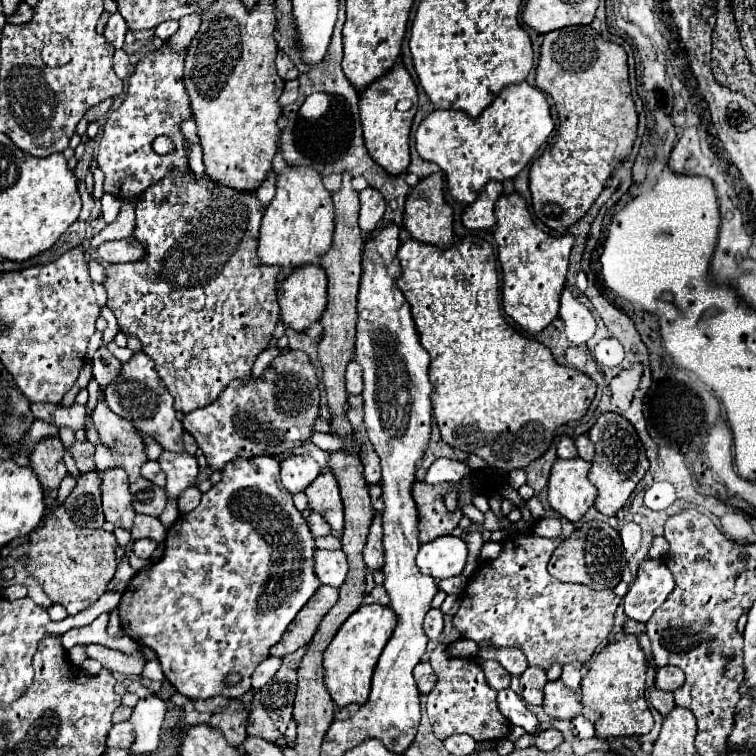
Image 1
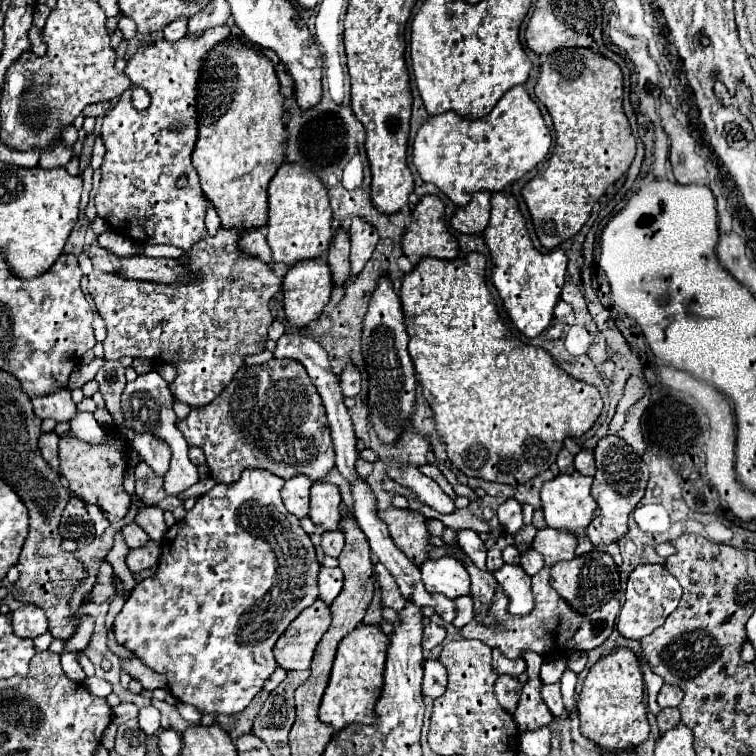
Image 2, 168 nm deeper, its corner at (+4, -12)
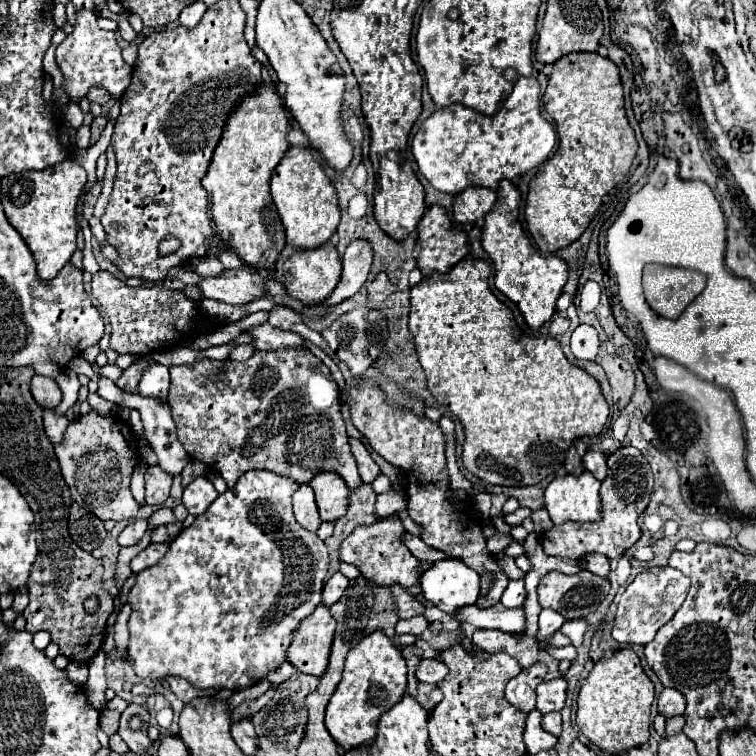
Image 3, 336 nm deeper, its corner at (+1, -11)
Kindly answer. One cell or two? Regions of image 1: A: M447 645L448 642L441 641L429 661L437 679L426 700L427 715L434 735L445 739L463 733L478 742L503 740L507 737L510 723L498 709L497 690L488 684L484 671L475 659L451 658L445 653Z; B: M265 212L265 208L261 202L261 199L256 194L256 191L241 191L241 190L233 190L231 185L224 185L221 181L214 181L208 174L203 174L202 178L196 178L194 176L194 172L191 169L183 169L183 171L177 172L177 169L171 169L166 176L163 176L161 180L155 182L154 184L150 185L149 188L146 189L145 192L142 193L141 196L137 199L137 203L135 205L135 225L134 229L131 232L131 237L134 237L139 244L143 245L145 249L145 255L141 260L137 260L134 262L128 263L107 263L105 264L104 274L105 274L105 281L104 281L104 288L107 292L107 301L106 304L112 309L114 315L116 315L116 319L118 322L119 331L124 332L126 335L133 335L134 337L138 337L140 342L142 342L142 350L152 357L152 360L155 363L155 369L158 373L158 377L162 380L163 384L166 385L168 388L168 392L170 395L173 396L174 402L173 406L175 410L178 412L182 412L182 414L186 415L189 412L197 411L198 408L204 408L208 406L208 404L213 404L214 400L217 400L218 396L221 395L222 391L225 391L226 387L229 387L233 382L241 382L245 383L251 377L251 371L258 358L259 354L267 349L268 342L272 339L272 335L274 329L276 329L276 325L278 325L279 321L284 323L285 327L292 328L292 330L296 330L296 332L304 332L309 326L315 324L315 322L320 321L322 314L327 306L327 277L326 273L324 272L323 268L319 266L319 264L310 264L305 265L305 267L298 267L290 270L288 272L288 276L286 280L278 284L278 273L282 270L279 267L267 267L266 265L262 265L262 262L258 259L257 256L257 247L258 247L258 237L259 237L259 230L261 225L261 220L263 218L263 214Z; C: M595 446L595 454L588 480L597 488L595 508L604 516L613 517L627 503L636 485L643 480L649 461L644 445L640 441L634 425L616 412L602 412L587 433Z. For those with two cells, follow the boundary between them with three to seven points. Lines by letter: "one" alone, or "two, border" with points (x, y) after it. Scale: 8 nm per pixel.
A: one
B: two, border (278, 284), (276, 286), (276, 301), (278, 305), (278, 318), (280, 320)
C: one

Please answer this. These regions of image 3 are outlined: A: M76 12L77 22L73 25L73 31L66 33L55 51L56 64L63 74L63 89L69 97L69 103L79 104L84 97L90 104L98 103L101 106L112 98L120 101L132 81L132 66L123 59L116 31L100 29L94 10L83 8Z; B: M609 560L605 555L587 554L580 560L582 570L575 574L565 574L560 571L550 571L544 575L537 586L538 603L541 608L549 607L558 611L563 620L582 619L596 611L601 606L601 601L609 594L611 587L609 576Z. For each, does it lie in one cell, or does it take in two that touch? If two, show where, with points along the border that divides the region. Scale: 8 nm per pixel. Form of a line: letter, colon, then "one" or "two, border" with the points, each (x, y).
A: two, border (86, 96), (94, 86), (101, 86), (110, 94), (111, 98)
B: two, border (582, 569), (587, 568), (594, 574), (607, 577)

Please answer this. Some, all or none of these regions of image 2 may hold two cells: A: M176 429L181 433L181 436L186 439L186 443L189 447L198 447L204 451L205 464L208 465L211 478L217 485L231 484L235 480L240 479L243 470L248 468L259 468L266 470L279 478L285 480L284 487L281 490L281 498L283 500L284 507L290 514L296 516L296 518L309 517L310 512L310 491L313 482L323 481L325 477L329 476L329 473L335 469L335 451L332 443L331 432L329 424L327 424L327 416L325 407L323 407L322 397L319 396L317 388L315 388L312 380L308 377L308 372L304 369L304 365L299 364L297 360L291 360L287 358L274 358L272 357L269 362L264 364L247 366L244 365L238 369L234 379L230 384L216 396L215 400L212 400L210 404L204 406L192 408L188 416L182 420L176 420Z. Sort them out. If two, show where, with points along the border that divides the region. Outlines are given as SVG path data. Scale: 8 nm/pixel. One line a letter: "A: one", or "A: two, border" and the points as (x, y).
A: two, border (285, 480), (302, 474), (307, 475), (313, 481)

